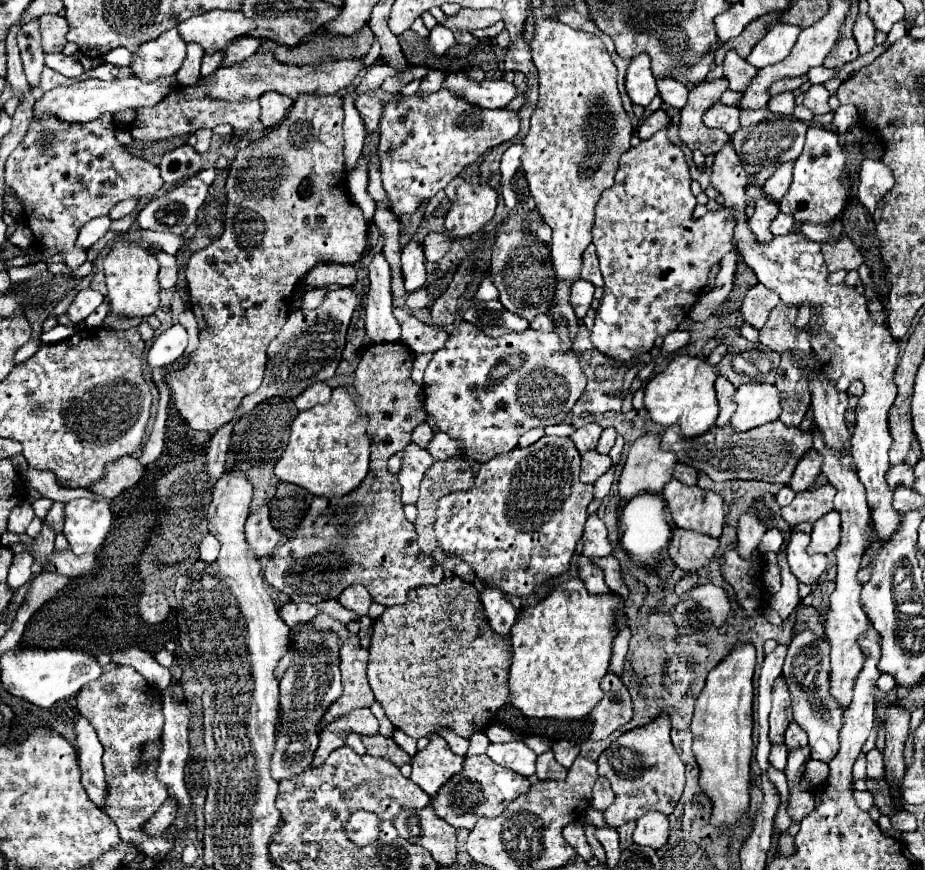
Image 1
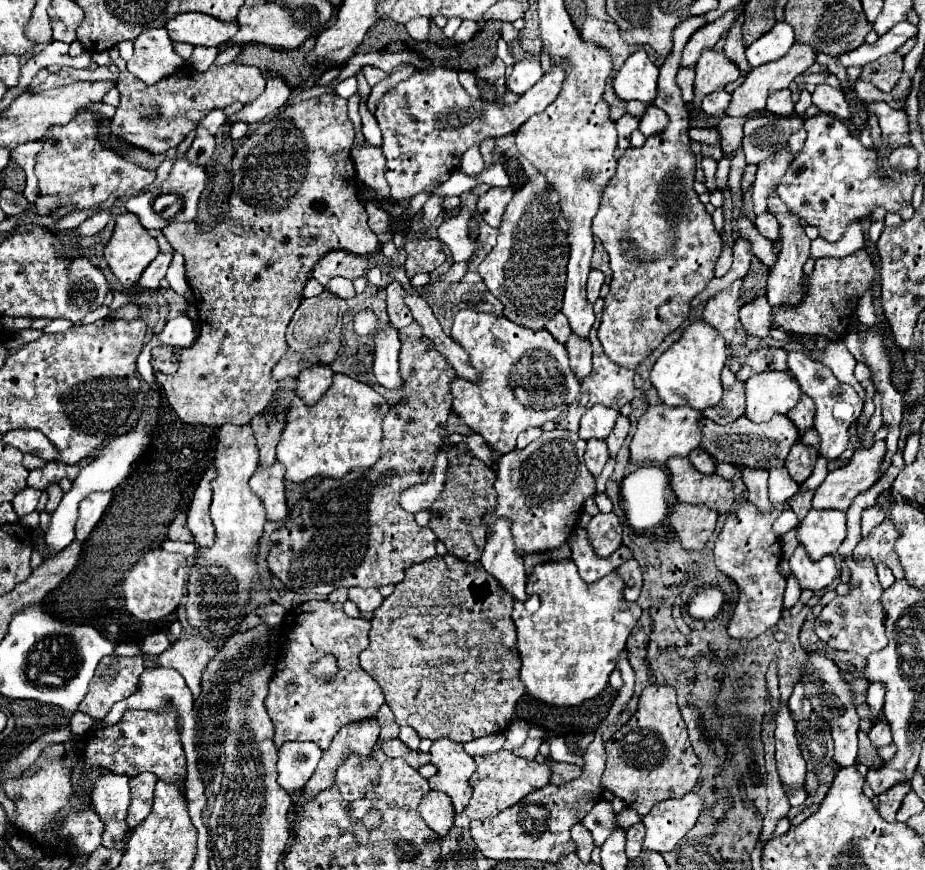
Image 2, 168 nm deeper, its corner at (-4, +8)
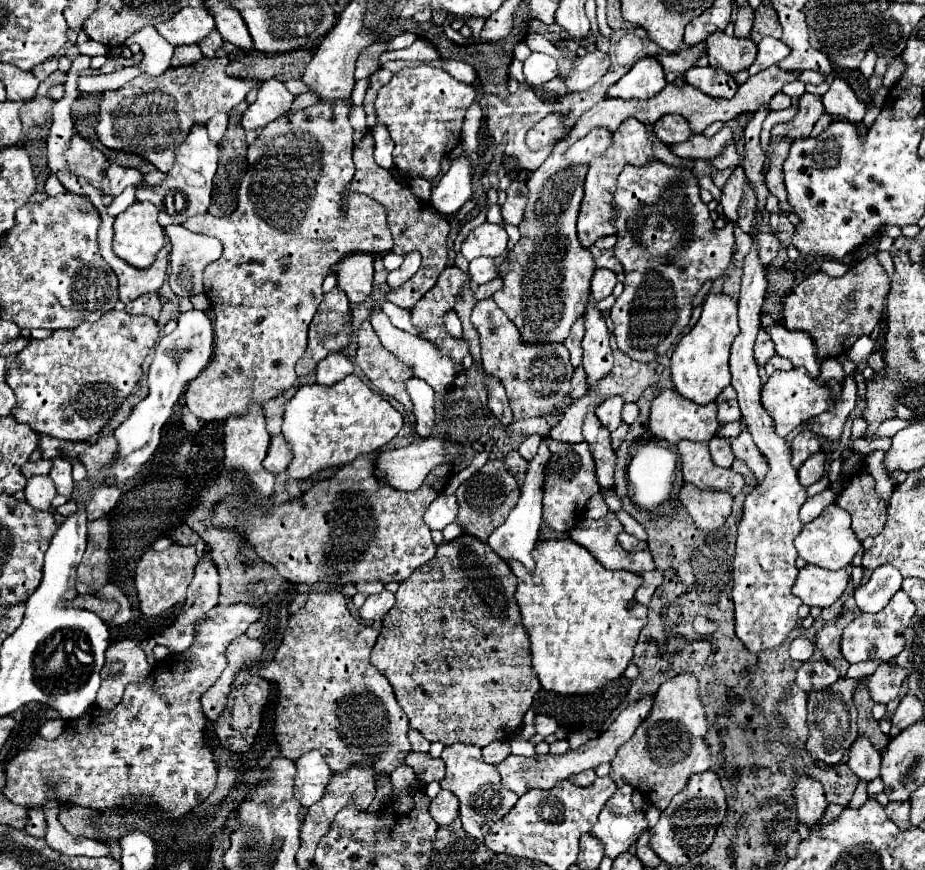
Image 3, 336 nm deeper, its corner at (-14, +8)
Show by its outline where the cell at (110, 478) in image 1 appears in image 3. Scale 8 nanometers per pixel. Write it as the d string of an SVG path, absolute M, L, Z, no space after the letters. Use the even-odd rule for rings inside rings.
M38 460L38 462L26 462L22 466L22 474L32 478L32 476L44 476L44 474L50 474L50 468L52 468L52 462L48 460Z

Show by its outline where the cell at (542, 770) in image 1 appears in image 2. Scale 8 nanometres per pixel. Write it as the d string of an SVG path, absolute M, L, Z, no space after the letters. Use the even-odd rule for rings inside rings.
M552 762L552 784L560 786L560 784L566 784L574 778L580 778L582 774L582 768L576 766L576 764L564 764L564 762Z

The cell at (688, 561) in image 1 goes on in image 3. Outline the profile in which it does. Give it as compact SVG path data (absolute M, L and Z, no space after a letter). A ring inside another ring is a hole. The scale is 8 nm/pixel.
M684 484L678 498L680 504L692 516L700 532L714 532L722 528L722 524L730 516L732 496L726 492L706 492L706 490L692 488L690 484Z

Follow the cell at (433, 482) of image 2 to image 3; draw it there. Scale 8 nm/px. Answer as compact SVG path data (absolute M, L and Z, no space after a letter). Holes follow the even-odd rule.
M440 494L436 500L432 500L432 504L426 508L424 512L424 522L432 528L432 530L444 530L446 524L454 522L458 512L458 504L456 504L456 496L446 496Z

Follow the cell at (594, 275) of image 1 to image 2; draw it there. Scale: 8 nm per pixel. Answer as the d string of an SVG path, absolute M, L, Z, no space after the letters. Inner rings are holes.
M594 236L594 256L592 256L592 268L600 270L604 274L610 276L610 266L608 266L608 254L602 248L602 242Z

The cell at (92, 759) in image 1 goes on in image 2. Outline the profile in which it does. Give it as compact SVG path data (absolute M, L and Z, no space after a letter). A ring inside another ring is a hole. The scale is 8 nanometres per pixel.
M100 776L92 792L92 804L100 818L104 818L104 840L106 848L126 848L126 814L130 806L130 786L126 776Z

